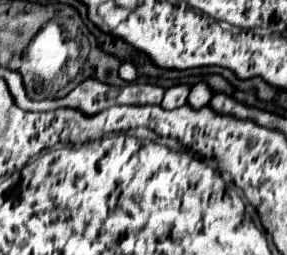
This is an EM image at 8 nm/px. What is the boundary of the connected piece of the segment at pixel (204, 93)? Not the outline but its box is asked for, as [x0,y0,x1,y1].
[187,82,213,110]

